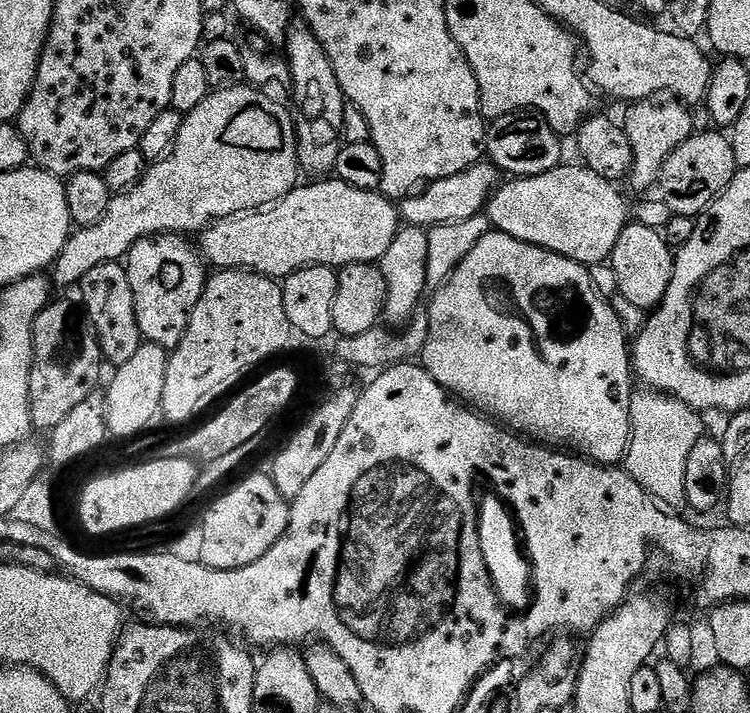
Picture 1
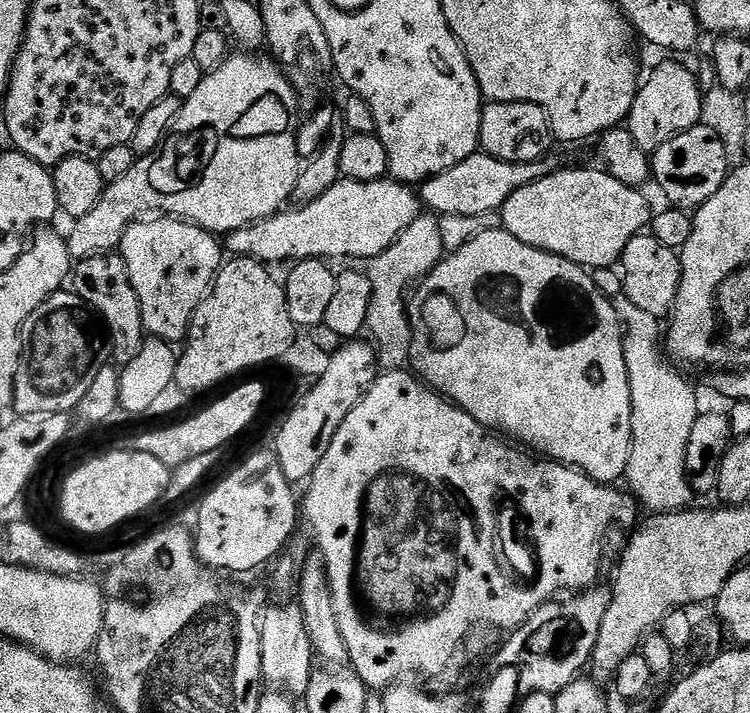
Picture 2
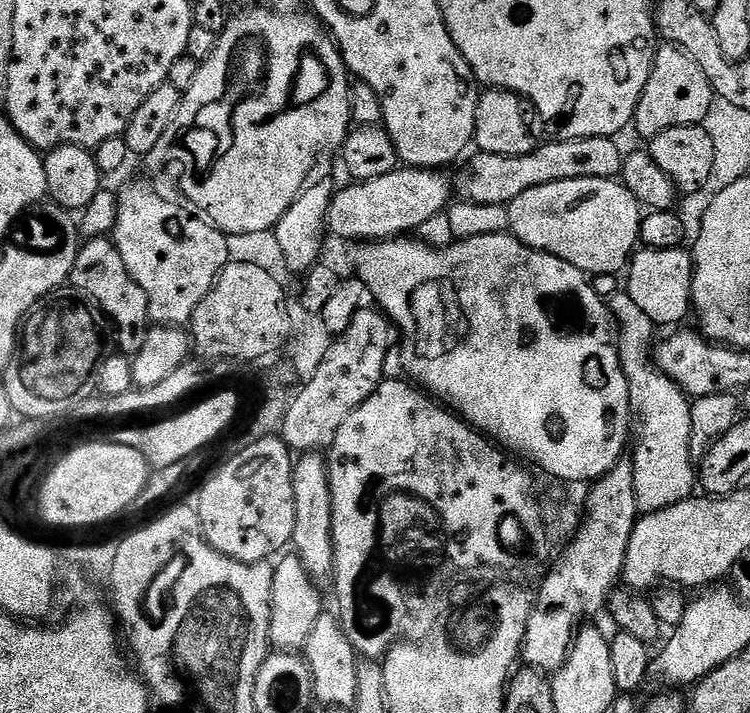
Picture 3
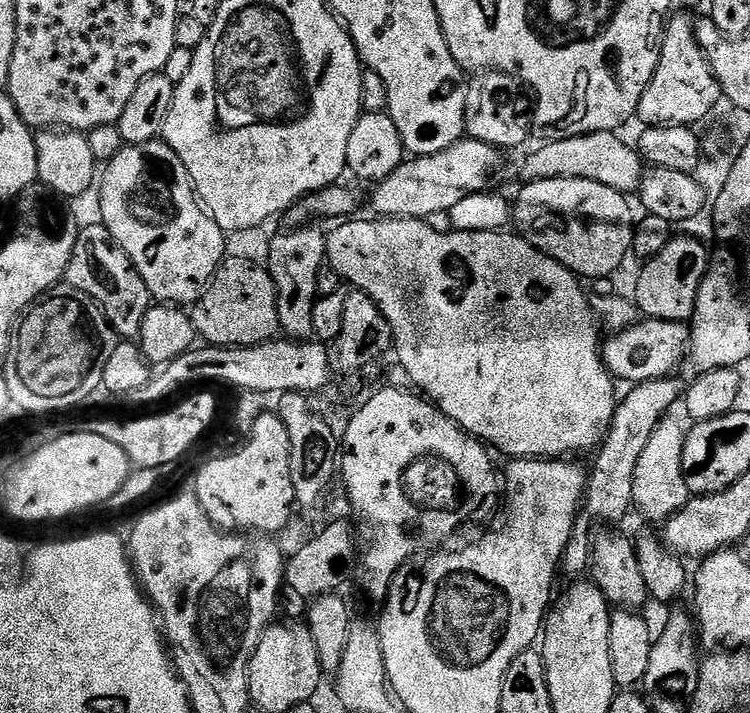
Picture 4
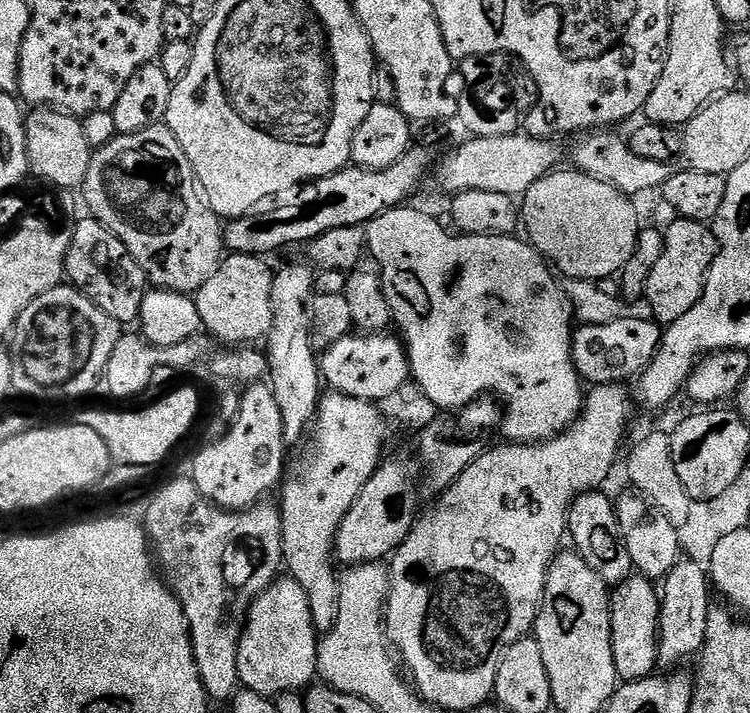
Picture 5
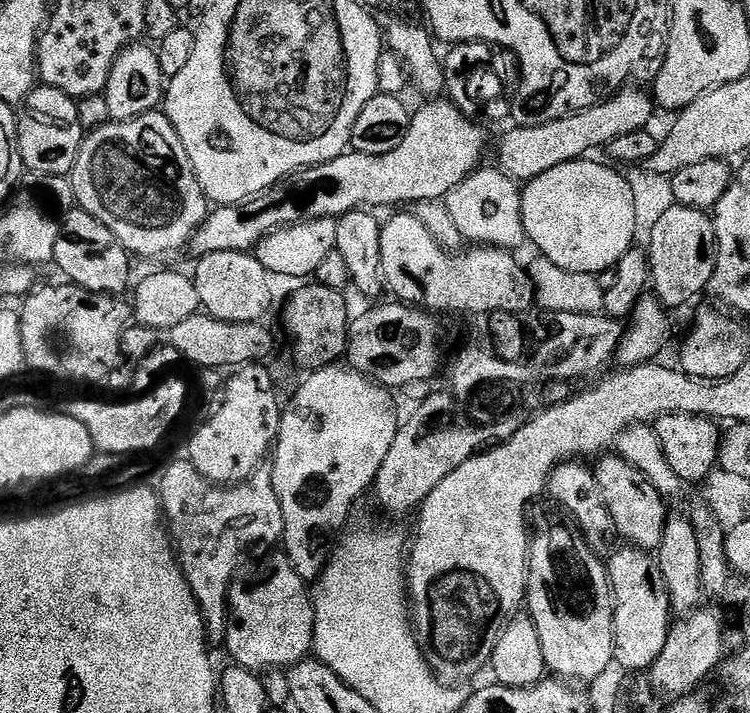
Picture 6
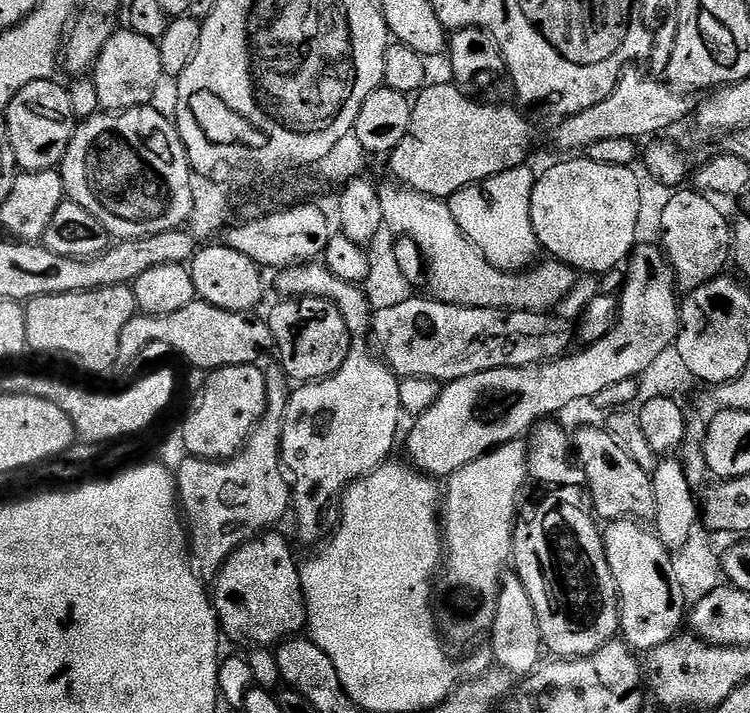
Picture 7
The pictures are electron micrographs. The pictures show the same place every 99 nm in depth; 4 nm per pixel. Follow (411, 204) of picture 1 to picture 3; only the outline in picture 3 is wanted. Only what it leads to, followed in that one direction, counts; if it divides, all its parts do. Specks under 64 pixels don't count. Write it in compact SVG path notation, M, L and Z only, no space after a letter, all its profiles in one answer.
M607 136L594 138L574 138L573 140L549 139L541 143L530 154L521 156L503 156L477 151L476 157L468 164L468 169L458 180L458 192L470 204L482 206L505 206L512 204L518 194L534 190L534 186L550 186L550 182L566 182L574 178L602 178L611 180L619 177L622 163L622 151L615 139Z

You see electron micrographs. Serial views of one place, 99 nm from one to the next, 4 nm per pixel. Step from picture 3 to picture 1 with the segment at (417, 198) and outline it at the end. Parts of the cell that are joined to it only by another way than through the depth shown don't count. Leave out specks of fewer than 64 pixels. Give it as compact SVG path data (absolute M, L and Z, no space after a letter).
M320 178L308 183L312 184L293 188L290 194L267 208L215 220L199 233L200 255L216 270L243 270L273 278L283 278L315 264L339 270L348 264L379 262L402 227L399 207L379 190L358 190L339 178Z

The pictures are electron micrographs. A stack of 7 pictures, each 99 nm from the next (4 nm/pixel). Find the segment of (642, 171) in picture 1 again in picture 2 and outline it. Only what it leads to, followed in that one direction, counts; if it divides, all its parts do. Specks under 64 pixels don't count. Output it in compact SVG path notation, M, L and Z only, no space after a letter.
M668 58L648 76L648 81L639 85L632 109L626 121L628 132L649 154L656 152L658 146L670 142L678 134L695 128L703 118L702 106L704 92L696 81L696 76L684 64L675 64L675 59Z

